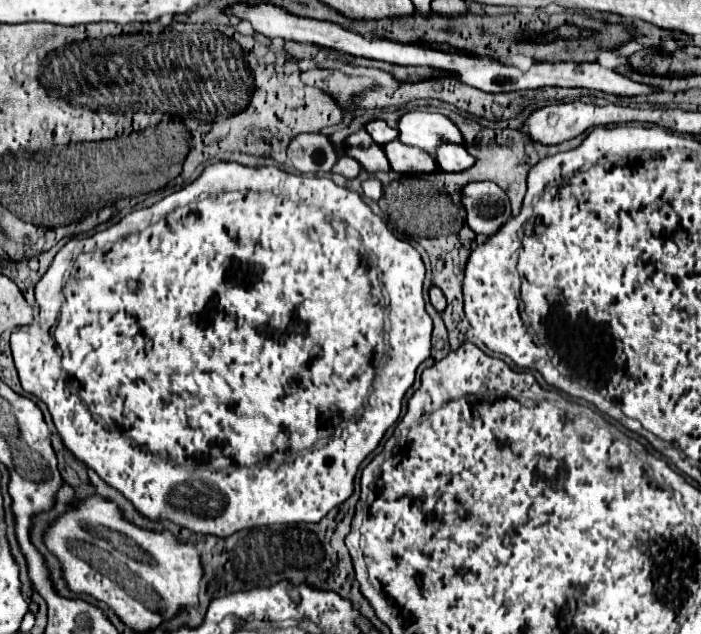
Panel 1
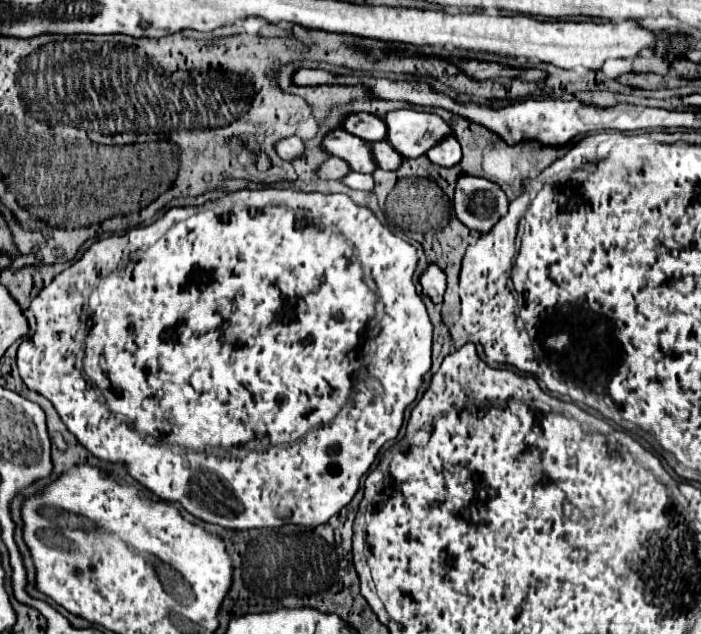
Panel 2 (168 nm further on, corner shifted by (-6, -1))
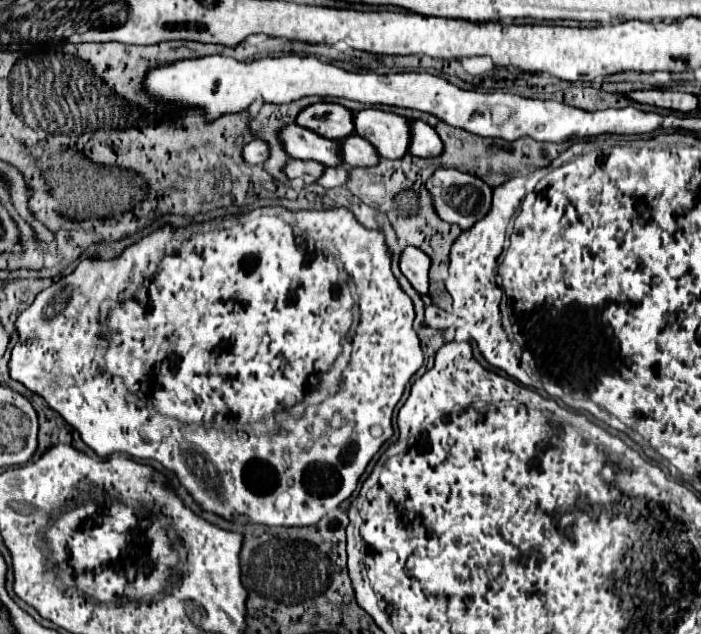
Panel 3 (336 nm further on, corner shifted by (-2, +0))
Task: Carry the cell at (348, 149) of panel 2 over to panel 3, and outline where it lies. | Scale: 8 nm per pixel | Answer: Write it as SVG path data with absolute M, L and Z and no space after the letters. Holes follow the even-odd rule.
M292 124L282 130L280 136L286 144L286 150L292 158L298 160L316 160L326 166L340 166L338 162L338 140L316 136L312 130L306 130L304 126Z

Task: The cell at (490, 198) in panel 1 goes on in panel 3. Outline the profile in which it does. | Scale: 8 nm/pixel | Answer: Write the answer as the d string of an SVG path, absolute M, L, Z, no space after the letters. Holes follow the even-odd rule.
M436 170L432 178L428 178L426 188L432 192L434 208L444 222L458 224L462 230L470 230L474 222L482 220L490 212L492 188L478 176L460 172L460 170Z

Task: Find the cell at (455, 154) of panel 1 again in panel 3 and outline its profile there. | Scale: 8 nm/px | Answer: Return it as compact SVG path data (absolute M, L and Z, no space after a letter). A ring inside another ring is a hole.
M422 120L412 122L412 142L408 148L412 156L434 158L434 156L440 156L442 150L444 150L444 144L428 122L422 122Z

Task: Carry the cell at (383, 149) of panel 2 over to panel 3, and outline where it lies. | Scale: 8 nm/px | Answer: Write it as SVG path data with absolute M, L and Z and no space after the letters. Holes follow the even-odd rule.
M350 134L340 144L342 160L344 164L356 168L356 166L376 166L380 162L378 152L366 142L366 138L358 138L358 134Z

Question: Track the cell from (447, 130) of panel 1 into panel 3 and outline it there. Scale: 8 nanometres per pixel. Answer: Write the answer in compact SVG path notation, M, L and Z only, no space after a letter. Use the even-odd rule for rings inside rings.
M366 108L354 114L356 134L366 138L382 158L402 158L410 148L410 118L380 110Z

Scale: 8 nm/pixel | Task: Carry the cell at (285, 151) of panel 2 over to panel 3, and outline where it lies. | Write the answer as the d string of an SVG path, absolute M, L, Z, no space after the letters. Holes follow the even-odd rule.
M260 138L258 140L252 140L250 144L244 146L242 156L250 164L262 164L270 156L270 144L266 140L260 140Z

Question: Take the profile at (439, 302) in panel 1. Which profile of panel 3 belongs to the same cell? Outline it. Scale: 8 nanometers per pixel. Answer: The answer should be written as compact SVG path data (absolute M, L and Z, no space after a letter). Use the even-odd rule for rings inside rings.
M408 246L404 252L402 252L402 258L400 258L400 270L402 274L410 280L410 284L414 286L414 290L418 294L428 294L428 286L430 286L430 280L428 280L428 270L430 270L430 258L414 248L414 246Z

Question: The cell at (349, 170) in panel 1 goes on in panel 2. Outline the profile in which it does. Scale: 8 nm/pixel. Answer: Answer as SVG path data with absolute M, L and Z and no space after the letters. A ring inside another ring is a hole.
M328 157L316 171L316 175L320 179L342 179L342 175L346 175L350 171L350 167L346 167L346 163L342 163L338 157Z

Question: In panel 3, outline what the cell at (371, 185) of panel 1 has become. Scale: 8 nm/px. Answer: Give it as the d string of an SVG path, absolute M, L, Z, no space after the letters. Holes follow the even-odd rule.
M350 166L326 168L322 178L318 180L318 184L322 184L324 188L336 188L336 186L344 186L346 178L350 178Z

